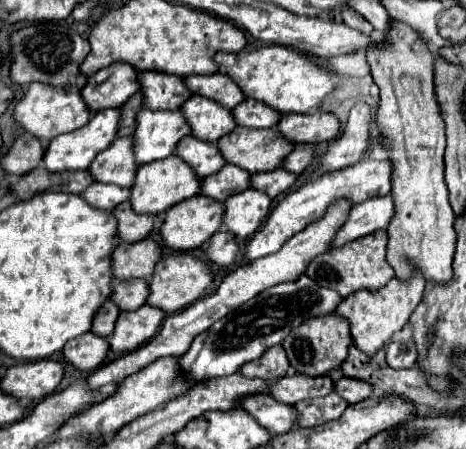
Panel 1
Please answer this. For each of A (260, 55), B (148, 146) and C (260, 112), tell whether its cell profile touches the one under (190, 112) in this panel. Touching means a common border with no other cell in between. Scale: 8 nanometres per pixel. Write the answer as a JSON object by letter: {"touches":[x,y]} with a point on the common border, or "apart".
{"A":"apart","B":{"touches":[186,121]},"C":{"touches":[232,117]}}

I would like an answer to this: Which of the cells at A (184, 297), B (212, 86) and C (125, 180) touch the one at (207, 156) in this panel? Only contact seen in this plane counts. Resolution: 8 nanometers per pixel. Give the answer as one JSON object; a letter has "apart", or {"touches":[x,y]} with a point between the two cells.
{"A":"apart","B":"apart","C":"apart"}

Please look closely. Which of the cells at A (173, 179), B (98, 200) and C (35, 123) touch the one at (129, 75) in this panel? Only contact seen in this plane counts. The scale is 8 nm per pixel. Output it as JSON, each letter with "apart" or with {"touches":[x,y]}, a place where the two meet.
{"A":"apart","B":"apart","C":{"touches":[85,101]}}

